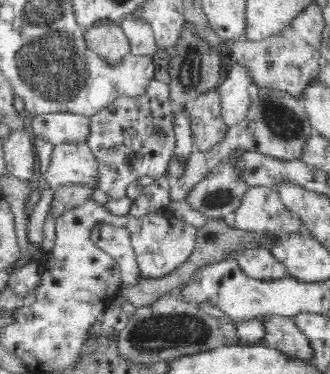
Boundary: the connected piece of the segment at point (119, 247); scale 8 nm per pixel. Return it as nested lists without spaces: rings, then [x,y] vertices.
[[[98,225],[94,231],[94,243],[118,261],[123,286],[138,283],[139,271],[132,248],[132,231],[128,225]]]

